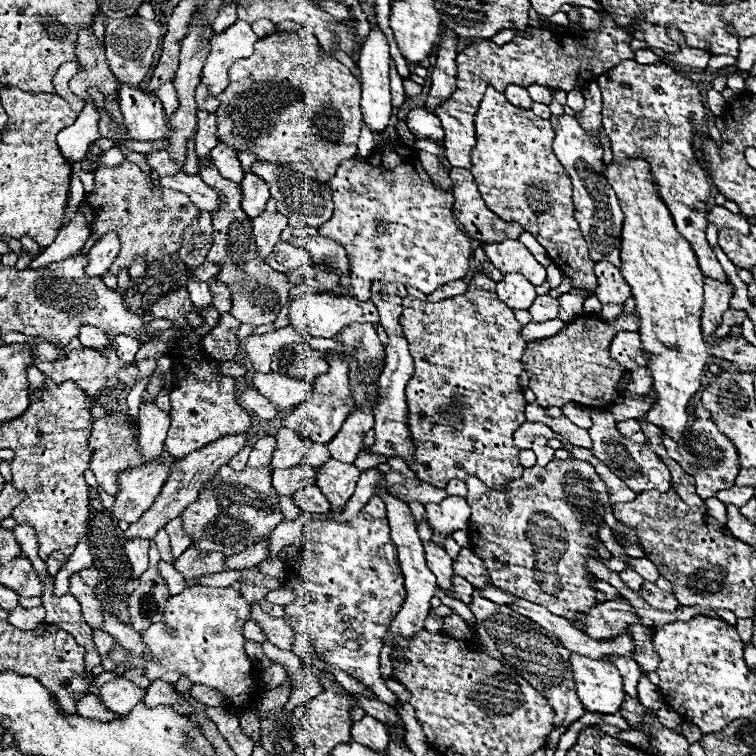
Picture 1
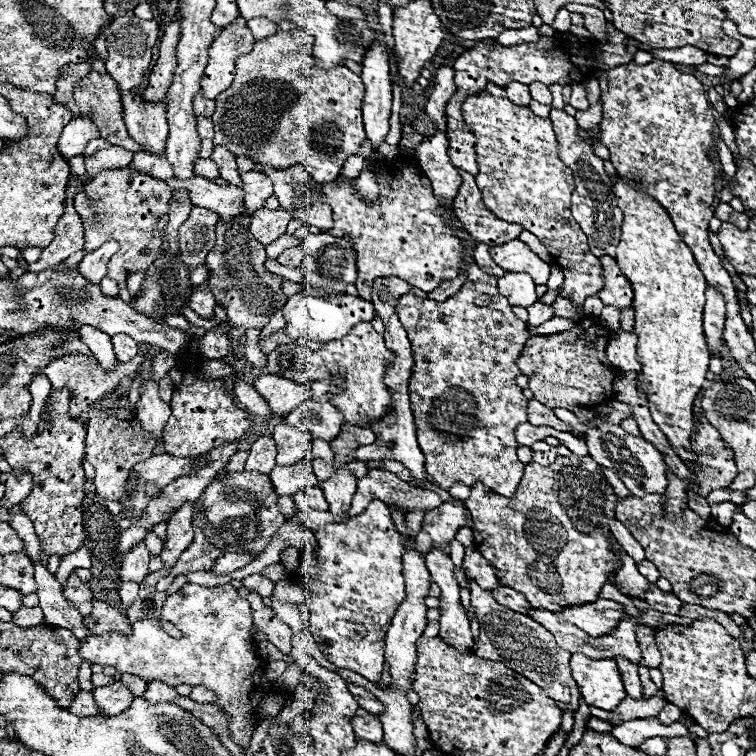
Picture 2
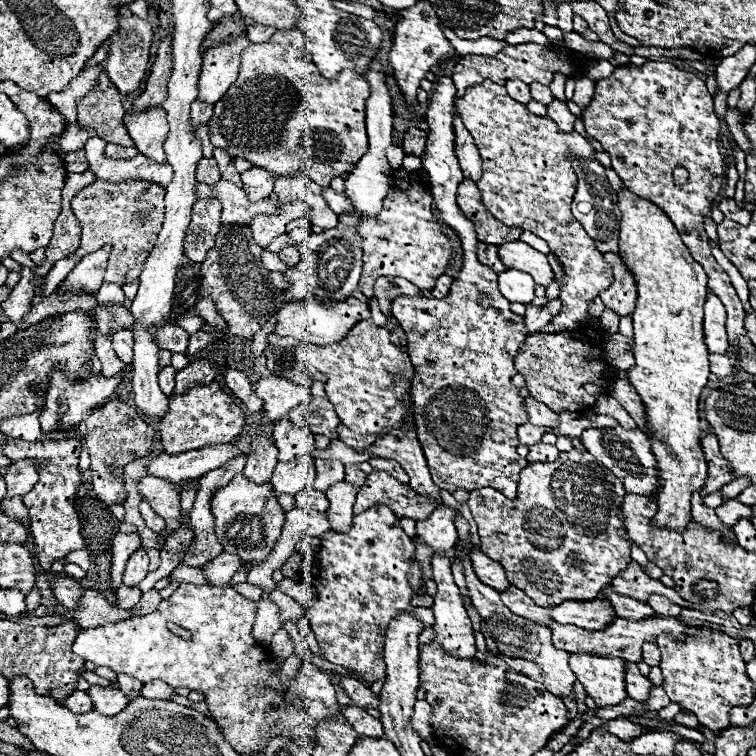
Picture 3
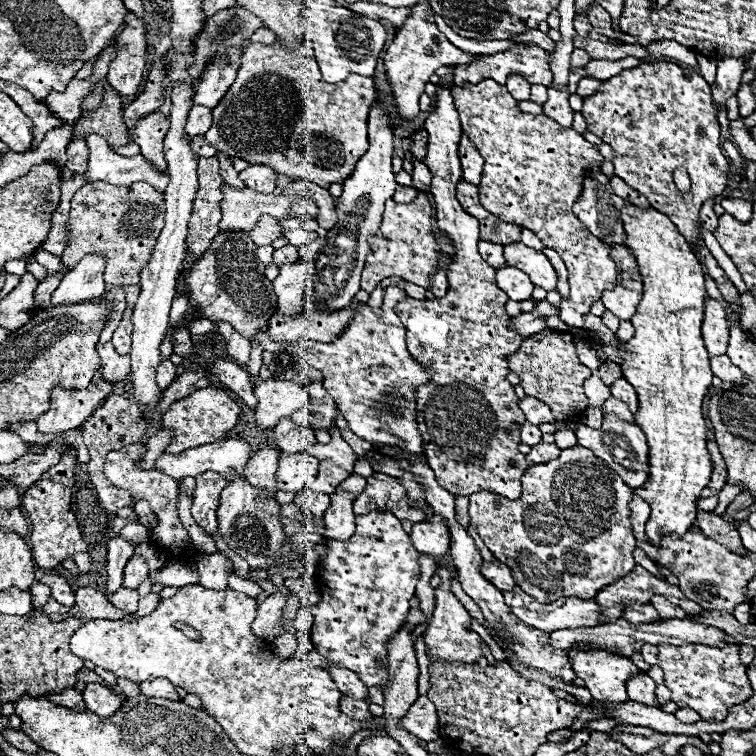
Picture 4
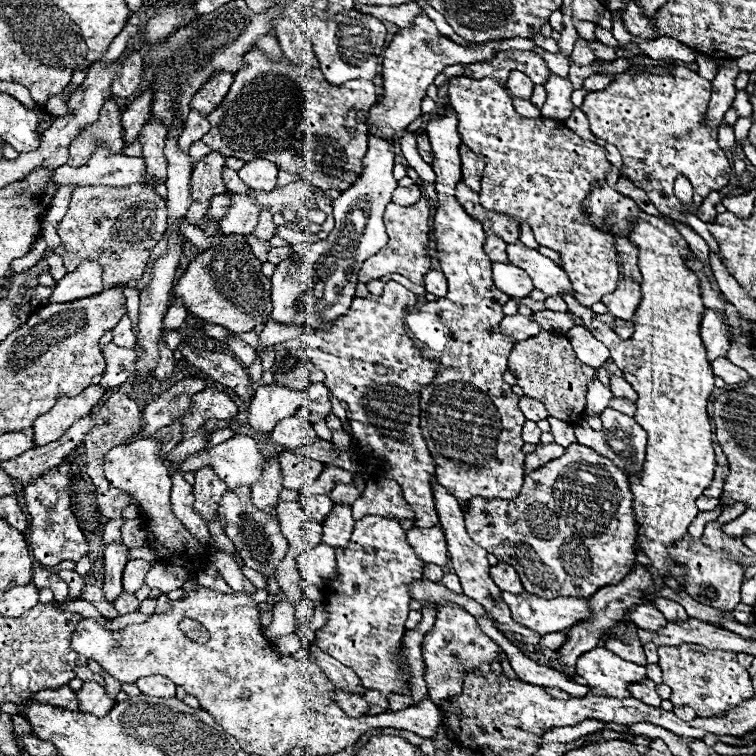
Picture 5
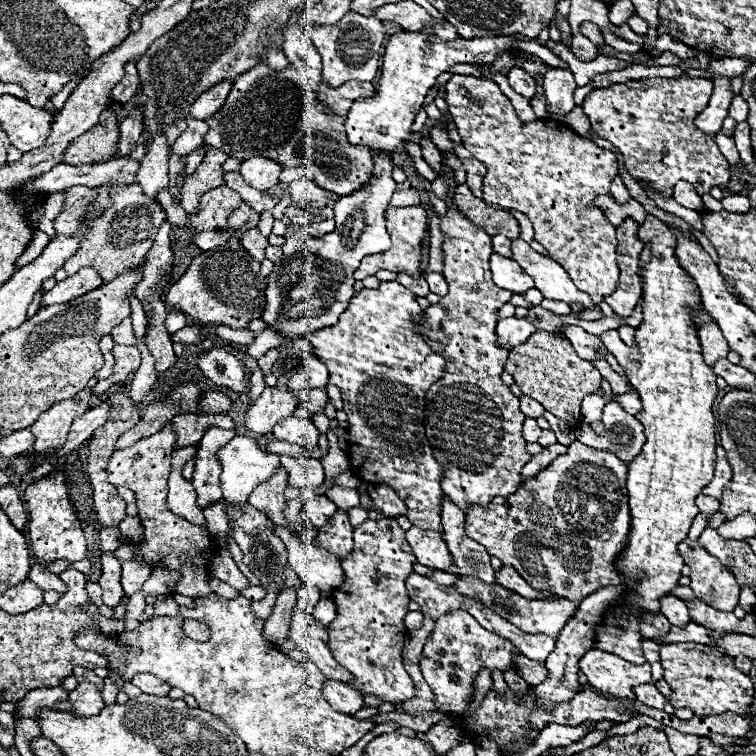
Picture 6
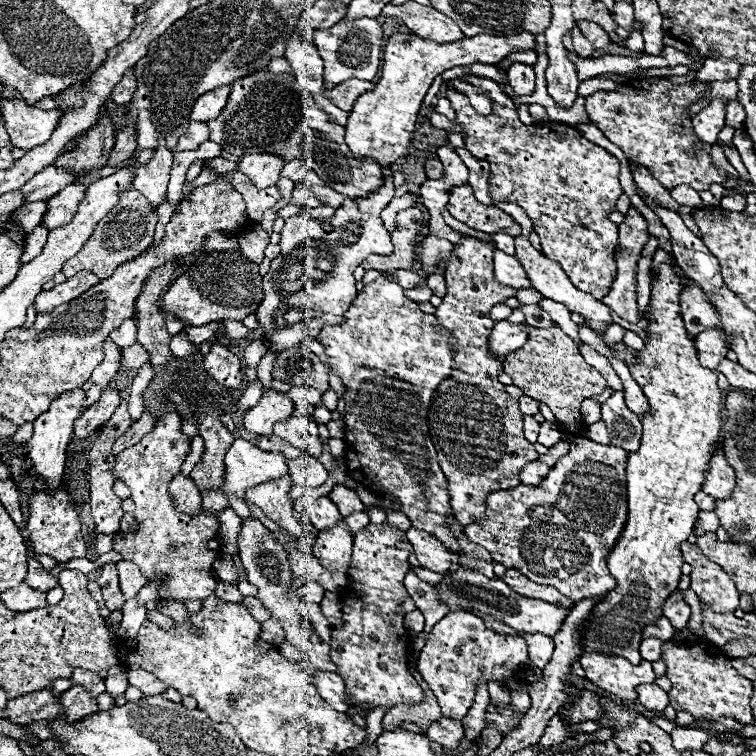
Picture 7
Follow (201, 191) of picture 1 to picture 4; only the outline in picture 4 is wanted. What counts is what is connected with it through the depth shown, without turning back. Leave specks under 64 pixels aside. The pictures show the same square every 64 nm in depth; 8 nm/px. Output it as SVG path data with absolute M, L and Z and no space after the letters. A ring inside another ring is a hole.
M224 184L224 230L250 232L262 214L284 218L290 212L296 196L284 194L258 194L250 188L234 190Z

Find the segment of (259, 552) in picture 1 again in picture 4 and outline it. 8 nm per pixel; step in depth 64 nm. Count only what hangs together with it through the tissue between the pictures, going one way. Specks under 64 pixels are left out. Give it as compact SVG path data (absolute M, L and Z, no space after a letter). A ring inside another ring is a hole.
M220 552L202 556L196 562L196 568L200 574L200 584L204 588L212 588L212 590L228 588L228 570L232 568L232 562L228 560L228 556L220 554Z

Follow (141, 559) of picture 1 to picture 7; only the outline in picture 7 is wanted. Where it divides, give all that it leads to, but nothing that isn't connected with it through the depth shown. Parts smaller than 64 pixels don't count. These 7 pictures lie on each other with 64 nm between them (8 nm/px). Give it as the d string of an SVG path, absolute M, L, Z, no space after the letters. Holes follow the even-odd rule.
M116 562L116 568L118 568L118 578L120 578L120 590L124 594L126 600L134 598L138 594L138 590L146 584L146 576L142 576L142 572L138 570L136 564L132 562Z

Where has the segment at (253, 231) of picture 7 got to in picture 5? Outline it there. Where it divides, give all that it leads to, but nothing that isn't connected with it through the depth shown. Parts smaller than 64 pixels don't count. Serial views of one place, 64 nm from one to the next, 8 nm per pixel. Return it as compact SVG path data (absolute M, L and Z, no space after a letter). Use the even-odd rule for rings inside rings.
M248 234L248 236L246 236L246 242L248 242L250 250L254 252L254 256L256 256L256 258L260 258L262 262L266 262L266 256L268 256L270 244L268 244L268 242L264 242L264 240L258 240L258 238L256 238L256 236L252 236L252 234Z

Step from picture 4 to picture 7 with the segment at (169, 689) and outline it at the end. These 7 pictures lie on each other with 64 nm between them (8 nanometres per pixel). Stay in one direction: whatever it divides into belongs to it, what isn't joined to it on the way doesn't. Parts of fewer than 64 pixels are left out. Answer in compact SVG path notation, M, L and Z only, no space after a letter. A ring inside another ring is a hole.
M128 668L126 676L128 676L130 686L142 690L146 696L156 696L168 688L162 680L158 680L156 676L152 676L152 672L148 672L144 668L134 668L134 670Z

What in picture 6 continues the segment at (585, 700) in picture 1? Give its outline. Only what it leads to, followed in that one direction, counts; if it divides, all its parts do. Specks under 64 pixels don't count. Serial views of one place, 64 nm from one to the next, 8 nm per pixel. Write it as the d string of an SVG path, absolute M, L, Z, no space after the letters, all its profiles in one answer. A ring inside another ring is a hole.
M590 648L578 662L580 670L586 674L588 684L598 688L600 692L606 692L616 698L628 698L634 700L632 688L636 684L648 684L652 682L650 664L636 666L632 662L626 662L614 654L602 652L598 648Z

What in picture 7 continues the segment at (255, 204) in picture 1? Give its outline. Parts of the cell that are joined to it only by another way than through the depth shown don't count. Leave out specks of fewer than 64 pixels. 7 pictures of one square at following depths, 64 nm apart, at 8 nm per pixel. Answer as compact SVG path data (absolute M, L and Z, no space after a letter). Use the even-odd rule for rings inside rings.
M256 152L242 156L238 170L246 174L252 180L252 184L260 188L268 188L278 182L282 166L284 166L284 158L268 152Z

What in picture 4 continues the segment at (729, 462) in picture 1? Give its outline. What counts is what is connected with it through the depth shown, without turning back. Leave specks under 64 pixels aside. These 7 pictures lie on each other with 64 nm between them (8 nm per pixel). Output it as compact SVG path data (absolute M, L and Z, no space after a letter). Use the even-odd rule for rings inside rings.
M710 440L710 442L708 442L708 450L710 450L710 454L712 454L714 470L712 470L712 480L710 480L710 484L706 486L706 490L704 490L702 496L716 496L716 494L724 488L724 484L726 484L726 462L724 462L724 458L722 458L716 442Z

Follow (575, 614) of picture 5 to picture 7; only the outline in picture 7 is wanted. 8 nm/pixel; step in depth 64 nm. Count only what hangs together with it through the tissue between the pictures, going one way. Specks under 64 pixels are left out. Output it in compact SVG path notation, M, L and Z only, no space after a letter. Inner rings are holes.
M458 568L458 570L448 572L442 578L442 582L434 584L434 590L440 596L440 602L446 604L448 612L460 610L460 612L474 612L474 614L482 614L482 616L492 616L494 620L508 624L510 628L514 628L518 632L526 632L526 634L540 632L546 636L554 636L568 614L568 610L564 610L564 608L556 608L548 602L532 600L532 598L524 598L524 596L516 594L500 578L488 578L488 576L484 576L476 570L468 570L468 568Z

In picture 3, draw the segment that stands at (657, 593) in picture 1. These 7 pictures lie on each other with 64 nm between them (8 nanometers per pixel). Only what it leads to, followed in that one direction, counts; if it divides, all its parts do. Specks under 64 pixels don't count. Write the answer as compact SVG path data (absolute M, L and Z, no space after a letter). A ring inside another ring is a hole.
M652 594L652 596L648 598L648 606L652 606L652 610L654 610L658 616L662 616L662 618L670 618L670 616L680 618L680 612L682 612L682 608L680 608L678 604L674 604L674 602L670 602L668 598L658 596L658 594Z

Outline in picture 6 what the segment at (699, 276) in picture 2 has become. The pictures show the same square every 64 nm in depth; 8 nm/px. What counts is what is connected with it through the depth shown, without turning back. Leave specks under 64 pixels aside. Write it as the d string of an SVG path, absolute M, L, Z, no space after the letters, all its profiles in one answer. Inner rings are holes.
M648 214L642 222L638 236L644 244L652 246L652 260L644 266L644 320L636 328L636 346L629 347L623 343L617 330L608 330L601 335L601 341L626 370L630 384L638 390L642 398L642 412L636 418L644 424L646 442L642 452L630 462L628 467L628 494L630 494L630 532L624 550L616 556L614 568L620 574L622 582L628 584L624 596L614 602L602 618L600 628L596 628L594 648L616 654L632 664L644 664L642 656L642 634L640 634L640 612L660 612L660 598L668 596L680 580L680 568L684 566L682 556L676 552L678 544L688 536L692 520L700 512L694 504L694 498L702 492L704 484L712 480L712 464L716 460L716 418L714 418L714 400L718 396L716 374L714 370L704 364L700 342L696 330L692 328L692 320L688 314L688 306L696 308L700 304L698 288L690 276L686 276L684 268L678 264L674 250L676 250L676 236L674 232L656 216Z

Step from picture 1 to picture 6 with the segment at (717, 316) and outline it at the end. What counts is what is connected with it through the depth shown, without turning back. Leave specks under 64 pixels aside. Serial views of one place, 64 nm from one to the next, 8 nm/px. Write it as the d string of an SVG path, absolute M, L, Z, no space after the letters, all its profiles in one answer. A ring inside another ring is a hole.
M710 322L710 324L704 324L700 330L698 330L698 338L700 338L700 346L702 346L702 356L704 356L704 362L714 366L716 360L720 358L726 358L726 354L730 352L720 328L716 322Z

